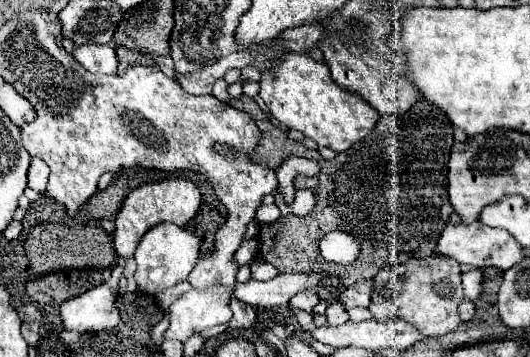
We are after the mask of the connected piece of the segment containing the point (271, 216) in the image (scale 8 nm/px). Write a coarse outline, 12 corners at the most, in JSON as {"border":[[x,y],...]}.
{"border":[[262,204],[256,210],[260,224],[272,224],[280,218],[276,204]]}

